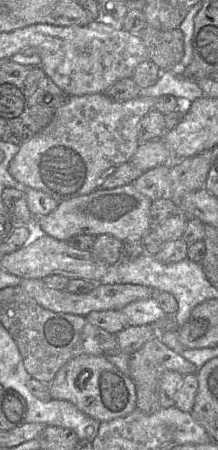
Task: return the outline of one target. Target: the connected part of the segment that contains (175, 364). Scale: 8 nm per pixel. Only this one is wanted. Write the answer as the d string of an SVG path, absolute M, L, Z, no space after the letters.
M158 338L147 341L129 359L129 376L136 387L137 409L150 415L161 405L158 397L158 383L166 371L184 375L196 373L196 366L166 345Z

